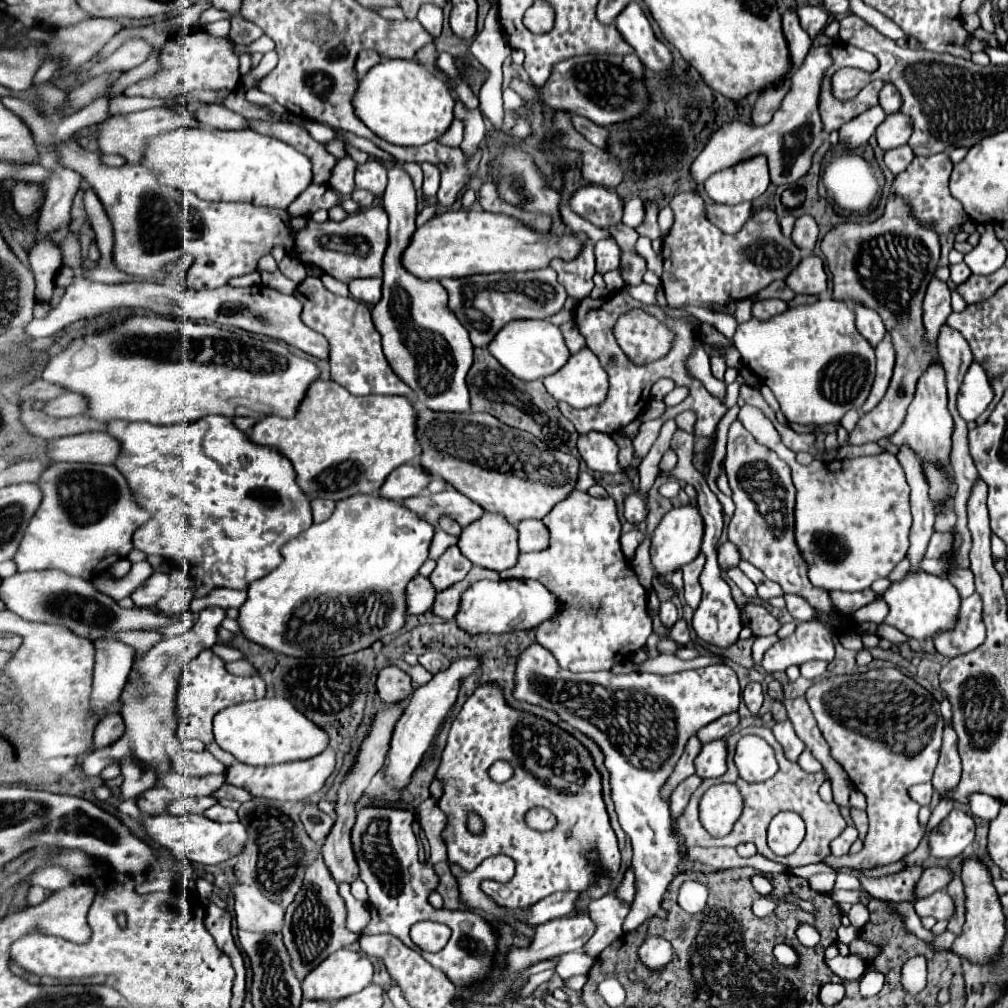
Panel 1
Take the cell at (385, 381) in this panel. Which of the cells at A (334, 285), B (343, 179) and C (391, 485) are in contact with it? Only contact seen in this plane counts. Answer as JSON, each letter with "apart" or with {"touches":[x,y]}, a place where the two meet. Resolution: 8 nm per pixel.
{"A":{"touches":[331,291]},"B":"apart","C":"apart"}

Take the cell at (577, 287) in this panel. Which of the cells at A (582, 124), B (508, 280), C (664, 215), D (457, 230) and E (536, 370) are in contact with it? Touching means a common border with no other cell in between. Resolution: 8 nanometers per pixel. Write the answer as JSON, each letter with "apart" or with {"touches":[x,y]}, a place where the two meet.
{"A":"apart","B":{"touches":[558,281]},"C":"apart","D":{"touches":[568,258]},"E":"apart"}

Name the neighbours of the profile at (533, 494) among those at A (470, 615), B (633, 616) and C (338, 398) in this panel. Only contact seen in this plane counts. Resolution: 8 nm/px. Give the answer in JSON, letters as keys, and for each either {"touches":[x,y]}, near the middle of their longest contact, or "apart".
{"A":"apart","B":{"touches":[557,503]},"C":{"touches":[416,434]}}

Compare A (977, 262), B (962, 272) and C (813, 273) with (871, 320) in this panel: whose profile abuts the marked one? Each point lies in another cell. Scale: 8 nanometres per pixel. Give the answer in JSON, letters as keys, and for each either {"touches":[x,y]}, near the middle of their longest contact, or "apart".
{"A":"apart","B":"apart","C":"apart"}

